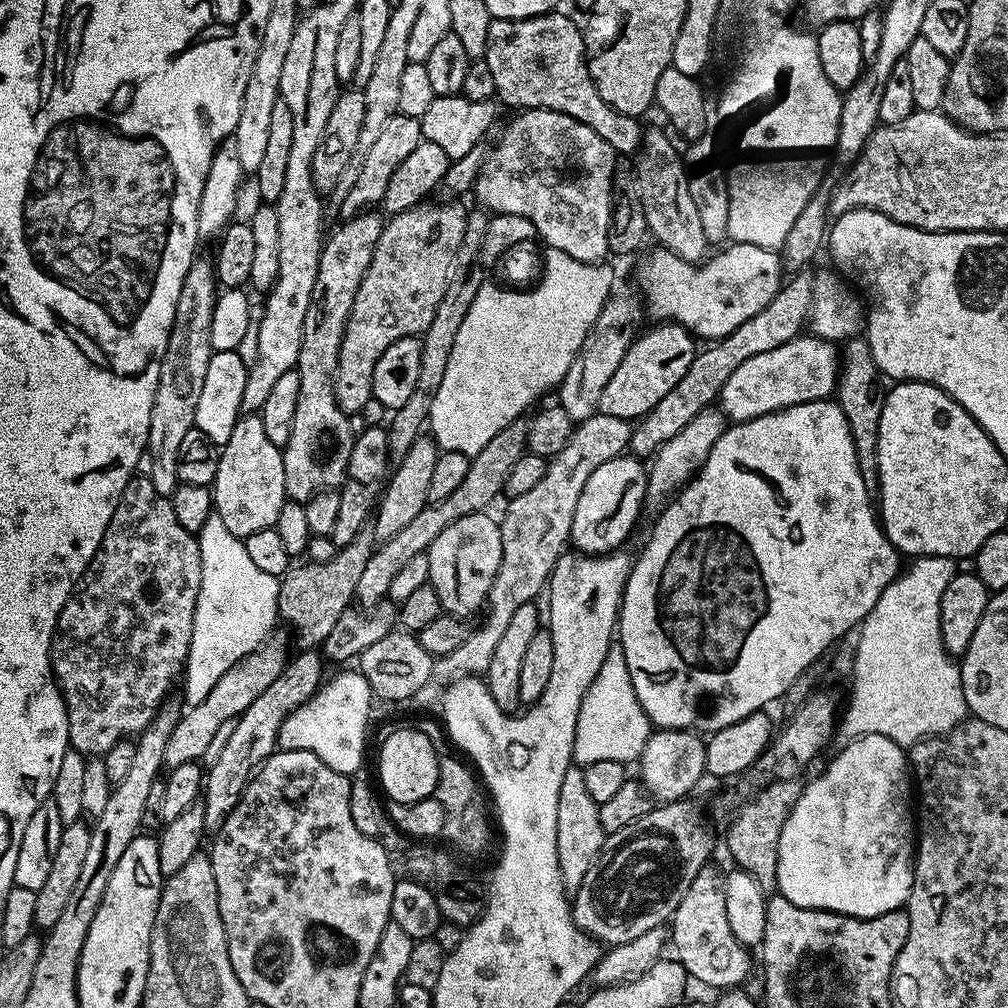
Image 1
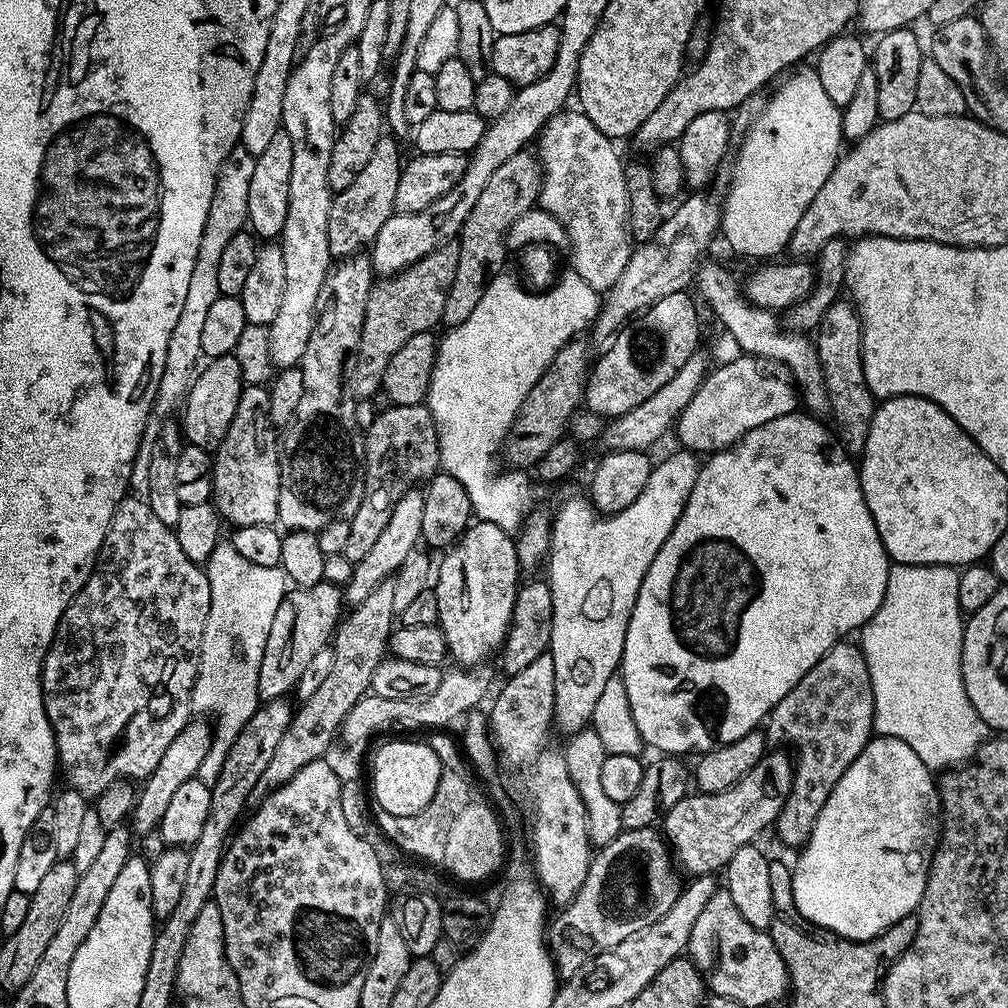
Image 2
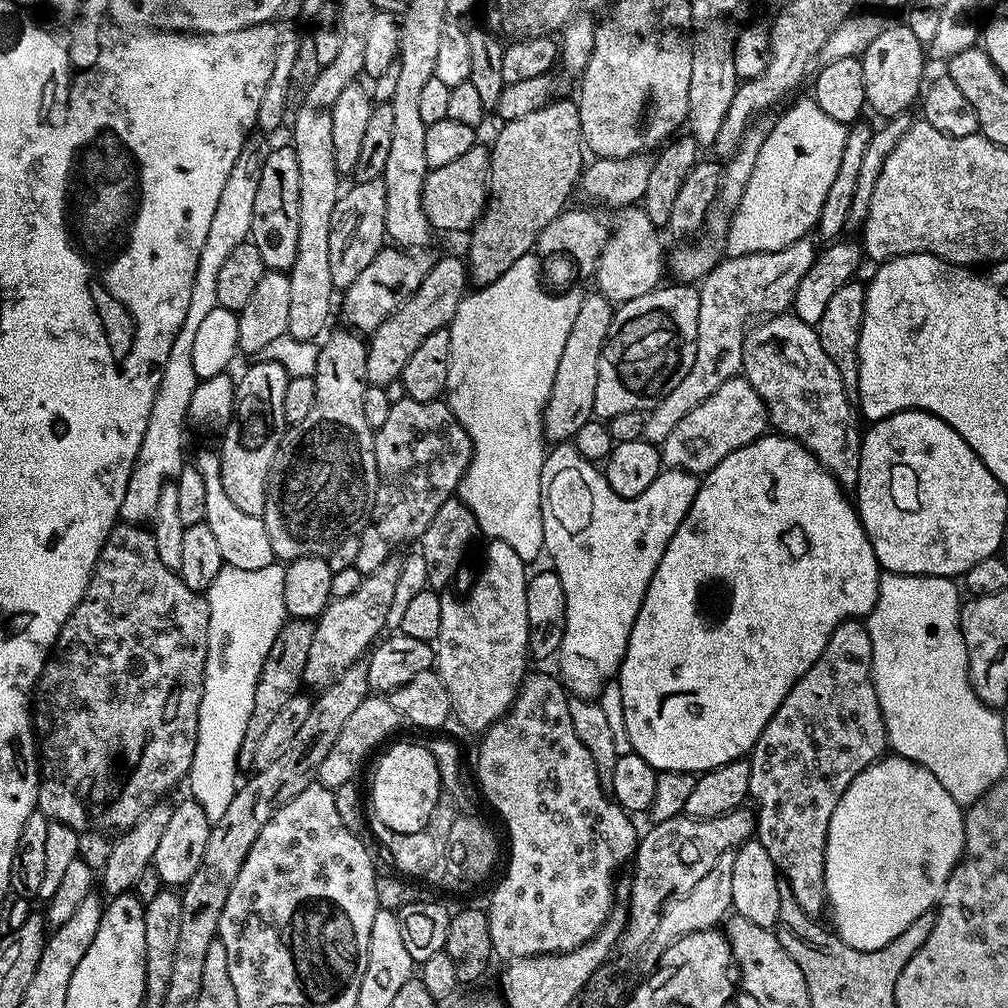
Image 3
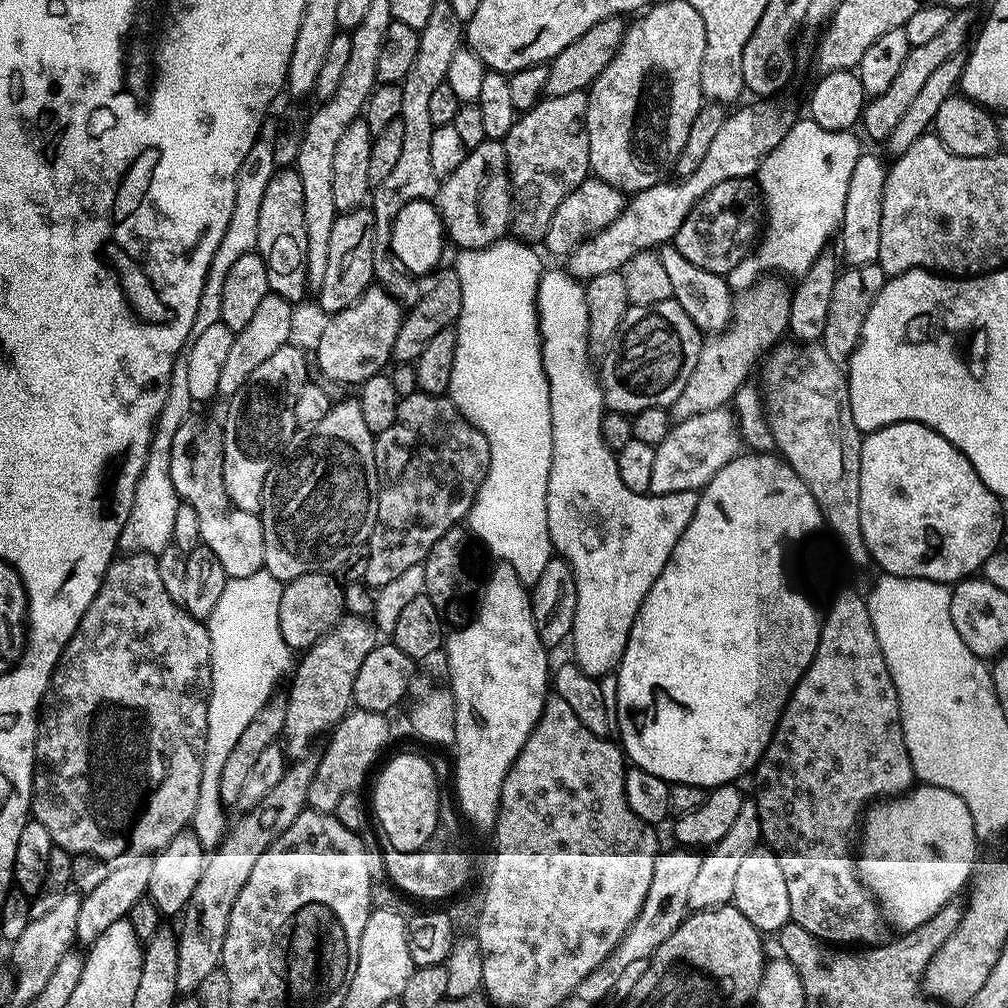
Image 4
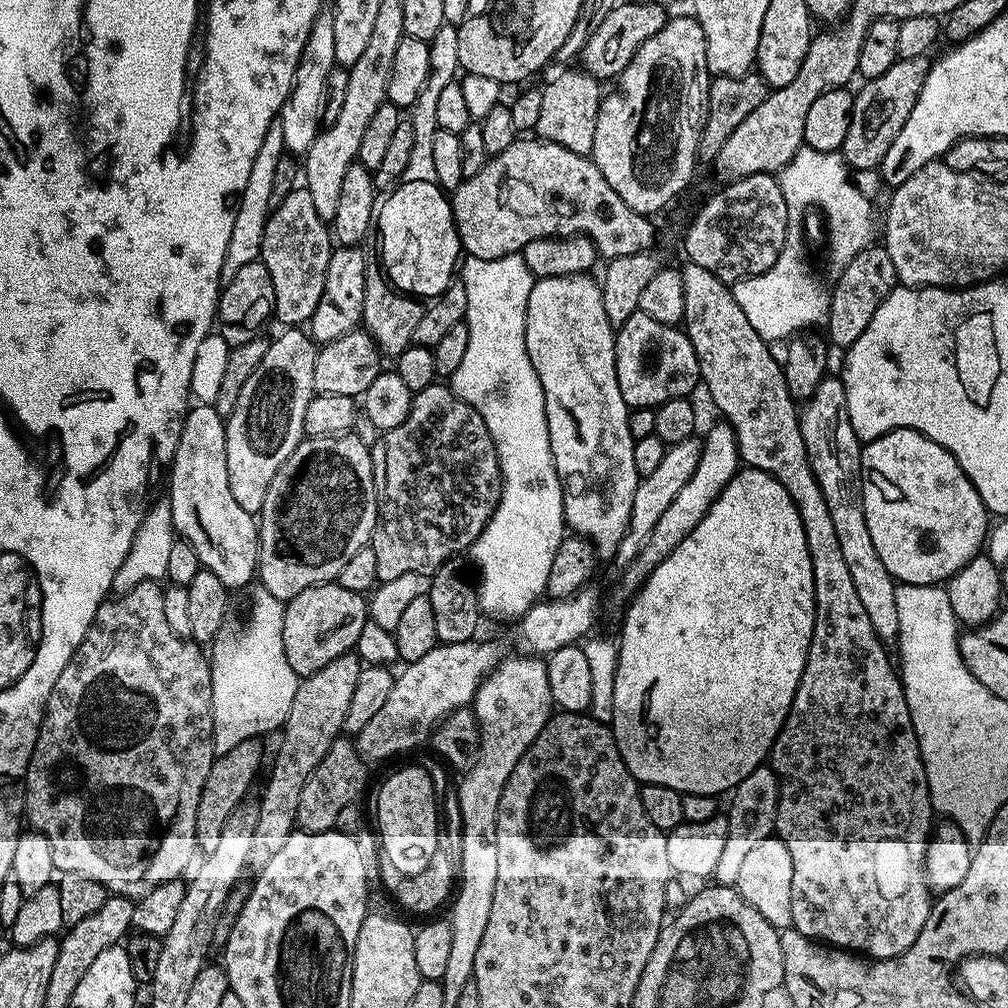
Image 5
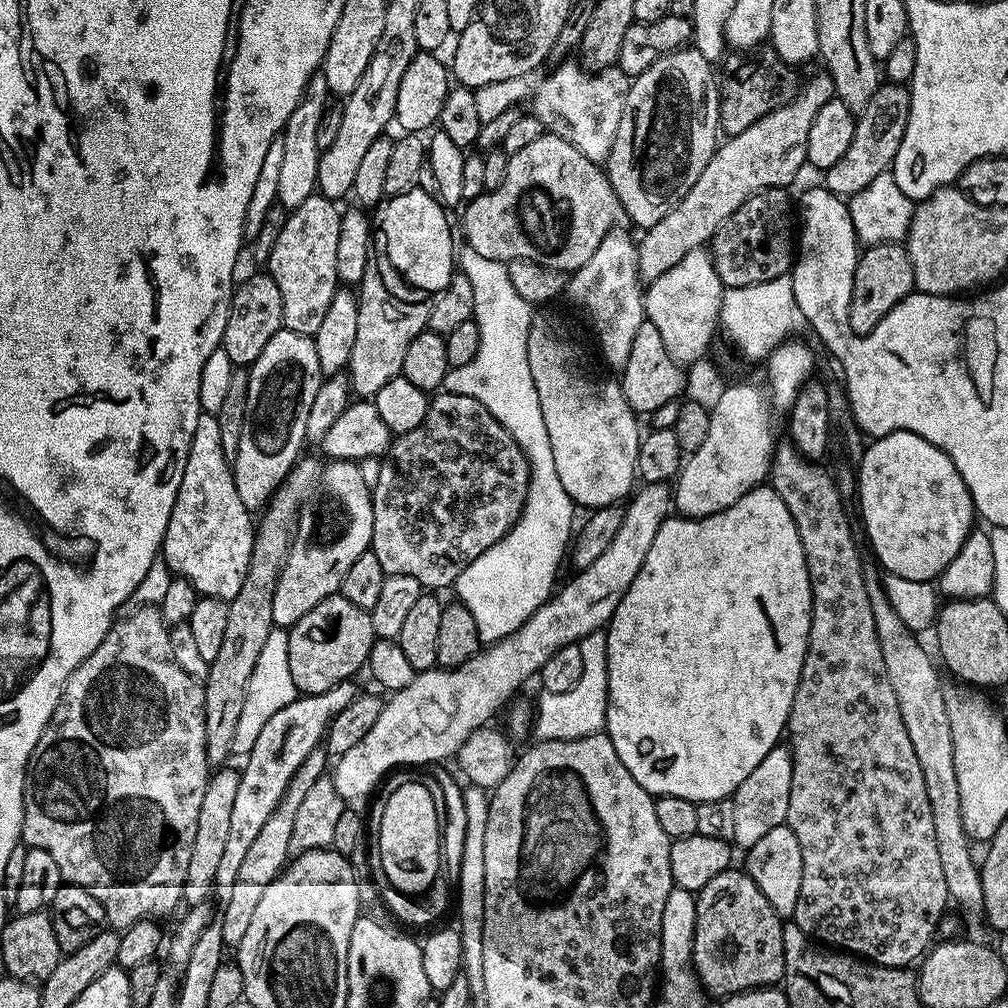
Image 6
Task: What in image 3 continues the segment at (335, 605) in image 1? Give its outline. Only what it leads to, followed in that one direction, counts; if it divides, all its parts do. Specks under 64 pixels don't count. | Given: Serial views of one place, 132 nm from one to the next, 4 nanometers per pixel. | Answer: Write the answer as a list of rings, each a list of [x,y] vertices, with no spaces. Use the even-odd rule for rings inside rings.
[[[285,619],[282,630],[278,630],[278,638],[274,638],[274,646],[270,646],[270,654],[266,654],[266,662],[262,662],[262,674],[254,690],[254,710],[250,710],[250,722],[246,722],[246,734],[236,755],[237,769],[253,767],[262,734],[274,723],[282,706],[301,691],[306,662],[310,658],[310,642],[314,642],[313,621]]]

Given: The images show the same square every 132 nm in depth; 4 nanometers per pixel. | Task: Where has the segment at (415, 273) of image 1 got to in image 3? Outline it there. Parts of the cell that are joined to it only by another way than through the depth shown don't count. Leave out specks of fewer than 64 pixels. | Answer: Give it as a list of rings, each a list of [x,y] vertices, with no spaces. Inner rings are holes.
[[[443,256],[422,278],[422,286],[394,313],[390,314],[378,330],[367,337],[368,353],[366,354],[366,381],[368,384],[383,386],[386,382],[394,382],[400,378],[402,370],[406,370],[406,361],[418,345],[426,339],[426,334],[434,334],[434,330],[442,330],[452,323],[454,314],[460,305],[460,299],[466,295],[469,287],[468,270],[463,259],[456,256]]]

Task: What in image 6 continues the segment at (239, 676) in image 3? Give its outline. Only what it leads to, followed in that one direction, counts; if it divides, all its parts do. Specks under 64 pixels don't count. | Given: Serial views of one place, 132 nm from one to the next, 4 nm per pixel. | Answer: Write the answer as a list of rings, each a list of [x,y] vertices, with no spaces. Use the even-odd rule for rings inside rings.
[[[273,627],[270,638],[266,638],[266,643],[262,646],[262,654],[258,654],[254,674],[250,674],[250,686],[246,686],[246,702],[243,703],[242,714],[238,718],[238,730],[234,730],[233,753],[247,754],[254,746],[258,734],[262,734],[266,722],[270,722],[270,718],[274,718],[274,714],[278,714],[282,706],[290,706],[290,702],[294,702],[297,695],[294,678],[290,678],[287,631]]]

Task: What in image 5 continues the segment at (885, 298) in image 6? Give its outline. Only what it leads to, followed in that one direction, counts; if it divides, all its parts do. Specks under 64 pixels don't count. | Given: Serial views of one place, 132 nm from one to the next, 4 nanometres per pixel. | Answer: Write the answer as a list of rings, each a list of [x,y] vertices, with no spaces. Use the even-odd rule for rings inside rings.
[[[882,246],[863,248],[841,268],[844,269],[841,270],[836,285],[831,285],[830,288],[826,336],[840,350],[846,350],[854,342],[858,342],[858,338],[862,338],[866,326],[870,326],[870,318],[874,318],[874,310],[882,306],[884,299],[897,287],[898,281],[894,262],[890,262],[890,254]]]

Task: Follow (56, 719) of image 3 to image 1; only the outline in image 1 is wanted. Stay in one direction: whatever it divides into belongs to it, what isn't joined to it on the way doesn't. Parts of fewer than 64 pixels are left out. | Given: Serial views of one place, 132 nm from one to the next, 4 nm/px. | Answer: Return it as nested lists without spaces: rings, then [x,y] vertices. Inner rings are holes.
[[[137,474],[122,490],[122,498],[114,510],[114,518],[110,518],[110,526],[106,526],[106,534],[90,562],[90,566],[82,574],[76,588],[68,596],[66,606],[62,606],[60,617],[56,623],[56,634],[52,637],[52,673],[56,675],[56,683],[64,693],[64,705],[68,711],[68,742],[73,752],[80,752],[85,758],[100,758],[109,752],[113,746],[125,738],[139,737],[157,712],[161,704],[169,699],[172,683],[181,679],[184,663],[188,660],[188,651],[192,645],[192,631],[194,630],[194,614],[198,602],[198,590],[202,582],[202,554],[200,541],[174,514],[171,499],[158,490],[154,490],[154,482],[147,474]]]

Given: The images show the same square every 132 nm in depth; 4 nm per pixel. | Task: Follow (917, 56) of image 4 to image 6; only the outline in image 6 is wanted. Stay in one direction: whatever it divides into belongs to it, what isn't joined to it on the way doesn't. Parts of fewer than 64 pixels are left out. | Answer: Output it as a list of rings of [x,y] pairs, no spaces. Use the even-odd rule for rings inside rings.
[[[881,83],[870,102],[866,102],[866,106],[856,116],[856,129],[850,150],[846,150],[846,154],[842,154],[842,158],[838,158],[838,162],[823,173],[823,187],[829,188],[841,198],[851,198],[870,186],[878,174],[891,169],[892,160],[898,154],[898,146],[906,130],[909,95],[909,89],[905,85]]]

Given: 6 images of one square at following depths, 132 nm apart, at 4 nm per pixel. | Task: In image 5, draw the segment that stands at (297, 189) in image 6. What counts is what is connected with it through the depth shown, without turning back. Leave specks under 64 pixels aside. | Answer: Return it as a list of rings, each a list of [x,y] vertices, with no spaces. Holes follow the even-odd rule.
[[[321,10],[318,18],[314,18],[314,26],[306,38],[306,46],[300,55],[300,61],[296,67],[296,81],[292,84],[292,93],[288,95],[288,101],[280,108],[278,123],[282,126],[284,147],[289,153],[308,152],[314,138],[320,133],[327,78],[330,70],[335,67],[337,63],[334,58],[334,18],[331,11]]]

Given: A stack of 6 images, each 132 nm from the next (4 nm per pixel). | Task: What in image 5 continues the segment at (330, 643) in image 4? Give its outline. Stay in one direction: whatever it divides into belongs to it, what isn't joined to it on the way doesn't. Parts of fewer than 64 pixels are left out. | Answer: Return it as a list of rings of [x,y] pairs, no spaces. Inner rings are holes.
[[[356,654],[339,656],[322,670],[300,680],[294,694],[294,706],[290,706],[290,714],[282,729],[284,737],[280,740],[280,749],[272,760],[272,770],[264,784],[264,793],[258,797],[258,827],[254,830],[254,839],[250,846],[249,865],[263,866],[270,862],[270,858],[278,854],[279,848],[296,828],[302,786],[306,786],[306,778],[314,774],[318,762],[326,758],[333,742],[341,739],[346,710],[350,706],[350,697],[354,694],[361,667],[362,661]]]

